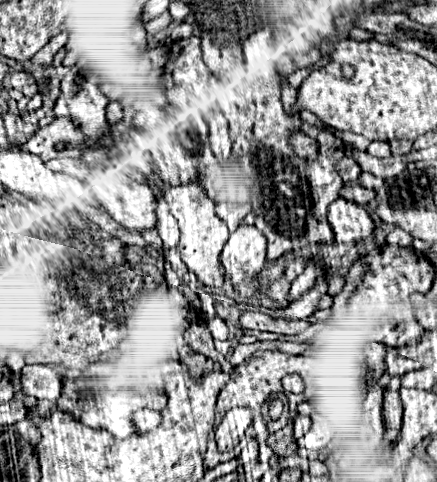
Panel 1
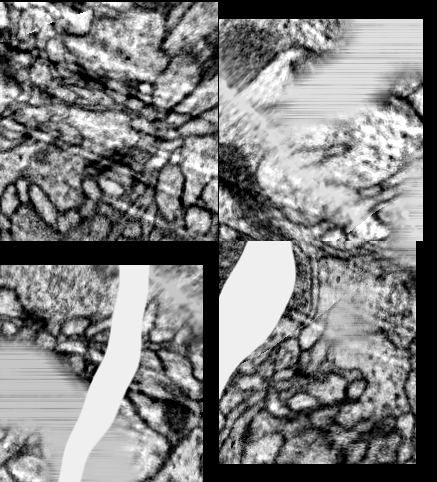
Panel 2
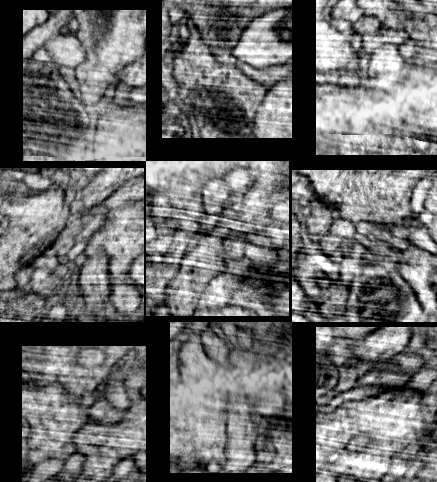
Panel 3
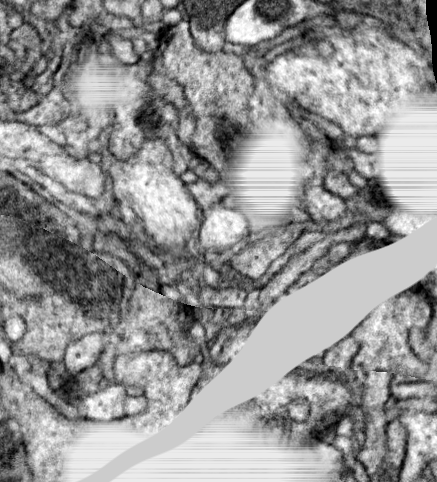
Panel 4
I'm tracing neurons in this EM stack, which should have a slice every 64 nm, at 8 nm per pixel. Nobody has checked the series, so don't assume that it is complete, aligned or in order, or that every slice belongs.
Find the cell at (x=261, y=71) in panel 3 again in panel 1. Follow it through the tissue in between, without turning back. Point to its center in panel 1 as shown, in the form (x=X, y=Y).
(x=288, y=93)

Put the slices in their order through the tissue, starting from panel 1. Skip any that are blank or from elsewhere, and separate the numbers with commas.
1, 4, 2, 3

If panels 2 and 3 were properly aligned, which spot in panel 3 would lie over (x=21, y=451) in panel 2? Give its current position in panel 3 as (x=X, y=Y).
(x=65, y=34)

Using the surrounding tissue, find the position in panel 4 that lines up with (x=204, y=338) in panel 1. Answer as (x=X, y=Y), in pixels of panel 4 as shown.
(x=188, y=328)

